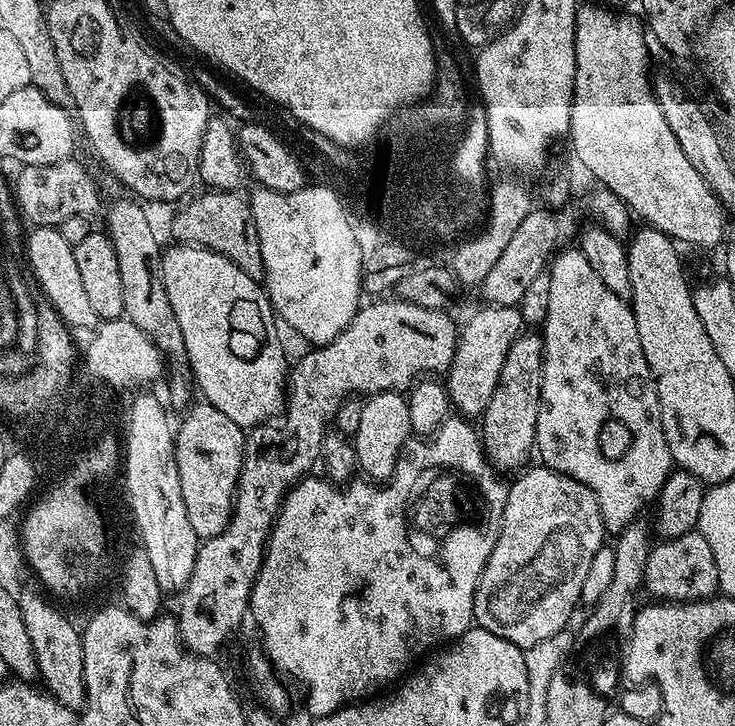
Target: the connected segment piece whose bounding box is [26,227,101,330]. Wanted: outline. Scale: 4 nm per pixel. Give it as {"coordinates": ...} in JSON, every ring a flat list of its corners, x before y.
{"coordinates":[[33,227,27,233,26,263,31,275,36,275,35,283,44,299,52,303,54,310,64,319,69,329,92,330,101,323,100,316,94,314,86,290,82,287,82,278,78,274,78,262,74,262,74,248,70,246,70,242,66,242,66,238,62,238,59,227]]}

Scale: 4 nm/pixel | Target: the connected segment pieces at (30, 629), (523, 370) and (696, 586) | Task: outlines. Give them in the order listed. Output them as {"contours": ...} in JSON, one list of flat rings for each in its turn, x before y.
{"contours":[[[29,594,22,600,22,622,26,622,26,634,30,634,30,646,34,646,34,658,40,671,39,683,62,706,73,710,83,709,86,682,82,670,81,629,75,628,54,605,47,604,40,596]],[[528,330,510,346,506,354,506,362,502,362,502,374,498,378,498,386,482,417,484,423,482,436,486,441,487,455,501,469,516,467,519,469,529,463,528,455,533,455,536,446,536,427,542,411,543,386,544,337,539,331]],[[693,530,673,540,664,538,653,547,650,562,646,562,644,588,660,602,691,602,707,600,717,595,718,566,714,566,714,550,700,531]]]}

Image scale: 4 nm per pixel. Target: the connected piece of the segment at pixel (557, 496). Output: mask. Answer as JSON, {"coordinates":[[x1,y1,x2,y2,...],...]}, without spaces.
{"coordinates":[[535,467,524,470,529,472,521,471,521,476,516,481,511,481,508,498,502,504,504,517,499,517,498,520,496,545,480,575,474,620,487,632,496,628,496,620,516,620,516,616,524,616,524,612,528,612,528,604,532,604,532,600,536,600,536,596,540,596,540,592,544,592,548,584,552,584,552,580,560,580,560,576,564,576,564,572,568,572,568,568,576,564,580,548,588,548,588,544,601,547,601,537,606,534,600,502,586,485,555,472,553,468]]}

